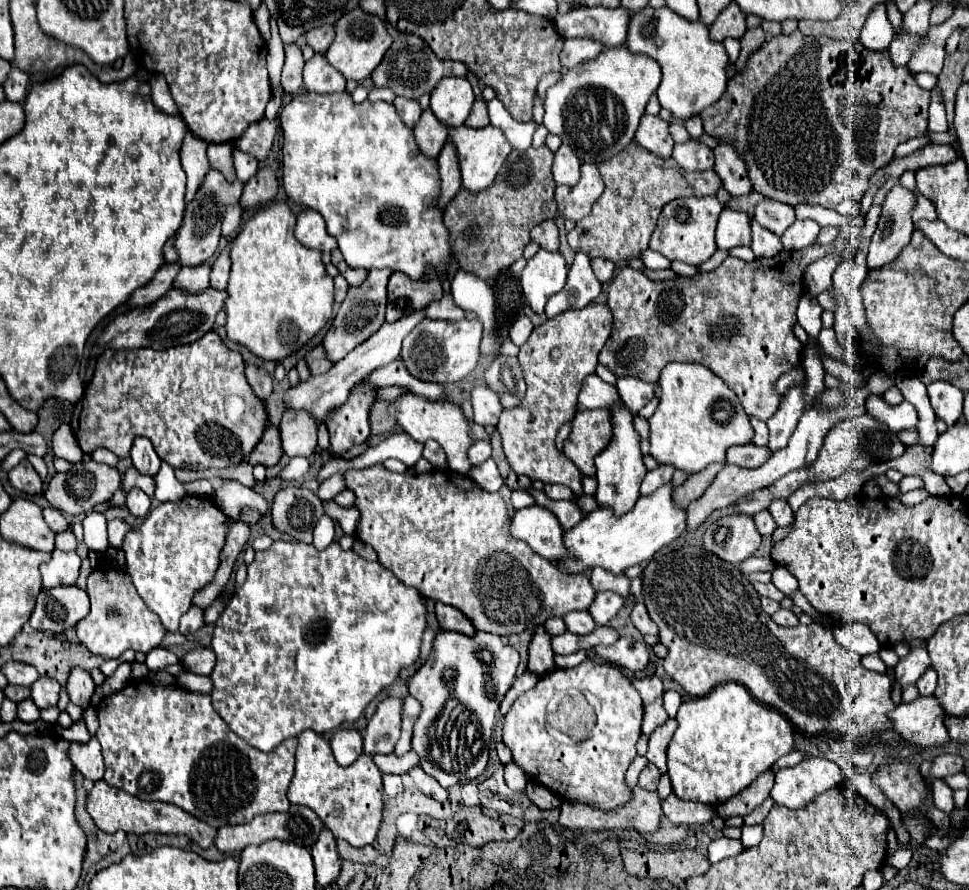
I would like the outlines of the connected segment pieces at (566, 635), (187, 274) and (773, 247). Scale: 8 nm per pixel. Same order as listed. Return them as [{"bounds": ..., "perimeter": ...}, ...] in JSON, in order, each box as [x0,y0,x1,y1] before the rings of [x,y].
[{"bounds":[552,631,574,655],"perimeter":[[[564,631],[562,635],[556,635],[552,639],[552,649],[556,655],[570,655],[574,653],[574,633]]]},{"bounds":[174,265,212,293],"perimeter":[[[196,265],[196,267],[182,267],[178,271],[178,283],[174,283],[174,289],[186,291],[186,293],[202,293],[208,289],[208,277],[210,277],[212,265]]]},{"bounds":[752,219,782,257],"perimeter":[[[752,219],[752,249],[756,253],[756,257],[774,257],[782,251],[782,243],[780,237],[774,235],[772,231],[760,227],[754,219]]]}]

